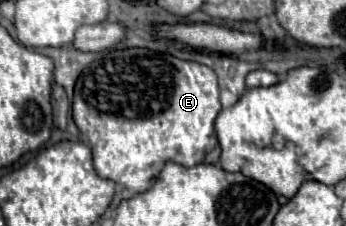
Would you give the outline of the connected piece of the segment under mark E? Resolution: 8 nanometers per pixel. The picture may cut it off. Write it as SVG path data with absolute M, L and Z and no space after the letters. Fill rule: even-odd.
M112 49L112 51L106 51L100 59L92 61L84 71L82 75L78 77L76 81L76 89L74 89L74 103L72 103L72 113L74 113L74 123L76 127L80 129L80 133L86 137L88 135L88 145L92 149L92 157L94 157L94 169L96 173L102 177L102 179L110 179L122 187L126 187L132 195L136 193L142 193L146 189L150 189L150 183L160 175L162 167L166 161L174 161L178 165L184 165L184 167L194 167L198 163L204 161L206 153L210 153L218 139L216 139L216 131L214 131L214 119L216 115L220 113L222 105L220 105L220 89L218 89L218 79L216 79L216 73L206 67L206 65L200 65L200 63L194 63L194 61L182 61L182 59L176 59L168 53L156 53L156 51L150 51L150 49Z

